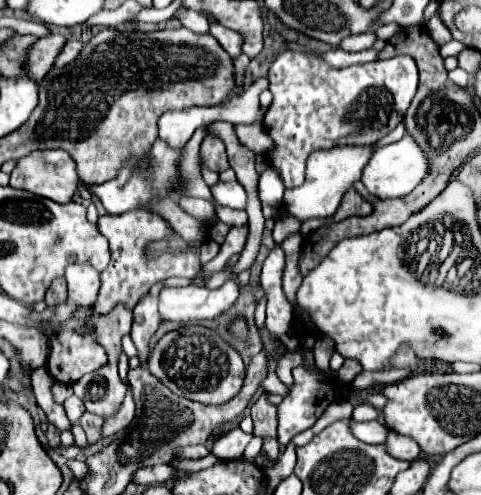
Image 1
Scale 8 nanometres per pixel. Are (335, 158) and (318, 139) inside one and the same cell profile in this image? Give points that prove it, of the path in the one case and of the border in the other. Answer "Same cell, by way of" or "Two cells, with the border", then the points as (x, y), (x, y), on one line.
Two cells, with the border (286, 189), (296, 188), (303, 184), (305, 181), (306, 163), (313, 152), (343, 146), (373, 146)

